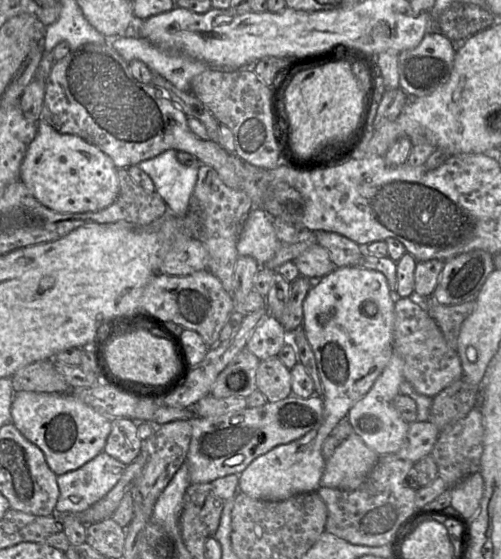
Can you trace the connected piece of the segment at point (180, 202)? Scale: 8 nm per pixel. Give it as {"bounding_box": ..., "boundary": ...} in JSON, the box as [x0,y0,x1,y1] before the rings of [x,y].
{"bounding_box":[137,149,199,219],"boundary":[[[168,149],[137,166],[150,176],[169,212],[184,219],[198,179],[199,168],[182,165],[177,159],[177,152]]]}

